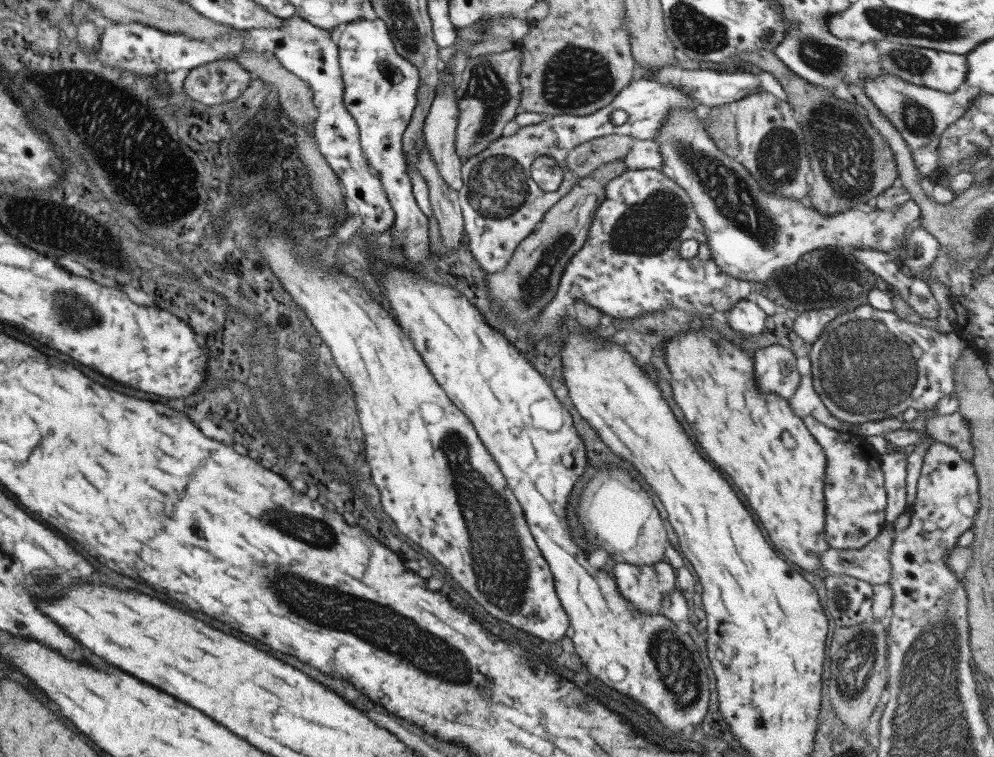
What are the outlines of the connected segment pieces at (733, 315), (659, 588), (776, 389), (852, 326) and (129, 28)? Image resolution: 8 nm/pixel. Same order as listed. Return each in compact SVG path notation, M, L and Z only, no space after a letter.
M741 300L731 308L731 312L725 314L727 326L733 330L733 334L739 334L743 340L745 338L757 338L761 330L765 328L767 316L763 310L751 302L751 300Z
M665 560L651 566L633 566L617 562L613 566L613 584L625 604L643 616L659 616L663 600L675 590L675 568Z
M777 344L757 350L753 356L753 380L757 392L789 400L801 384L795 360L797 358L791 350Z
M859 306L853 312L839 312L839 316L835 316L811 344L807 358L811 360L811 384L817 398L825 404L831 416L855 426L889 420L905 410L917 410L919 414L933 412L937 402L955 388L955 364L963 350L965 340L957 332L939 338L935 330L905 322L895 312Z
M299 16L283 18L281 26L275 28L245 28L241 32L221 34L213 40L199 40L189 38L181 32L163 32L143 22L109 22L99 34L99 42L95 46L95 60L105 66L119 68L121 72L129 70L137 76L151 76L151 74L169 74L173 70L185 68L199 68L211 62L225 62L237 60L245 54L271 54L279 60L279 64L299 76L303 82L311 86L311 104L315 114L313 120L313 136L317 140L317 150L325 156L325 162L335 170L335 176L341 180L343 196L351 198L357 206L357 214L363 222L363 228L371 234L389 232L395 222L393 208L381 188L377 176L367 172L365 154L359 148L359 132L353 118L343 108L343 74L339 66L339 48L331 38L329 30L321 30Z

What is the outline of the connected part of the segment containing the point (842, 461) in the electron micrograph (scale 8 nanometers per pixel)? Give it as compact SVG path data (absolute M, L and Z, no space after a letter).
M803 418L805 428L813 438L823 446L827 464L825 464L825 540L829 550L861 550L871 540L879 536L885 524L885 478L881 472L881 454L877 454L869 444L853 434L843 430L827 428L815 418Z

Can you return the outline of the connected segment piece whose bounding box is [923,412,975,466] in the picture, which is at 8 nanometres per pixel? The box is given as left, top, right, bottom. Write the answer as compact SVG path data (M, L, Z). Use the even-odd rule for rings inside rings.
M959 412L953 414L935 414L931 418L925 420L925 428L923 432L927 432L935 442L947 444L953 450L957 450L961 454L961 458L965 462L969 462L973 466L973 440L971 440L971 426Z

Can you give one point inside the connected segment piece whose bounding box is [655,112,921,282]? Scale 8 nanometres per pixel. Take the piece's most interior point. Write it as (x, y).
(750, 234)

